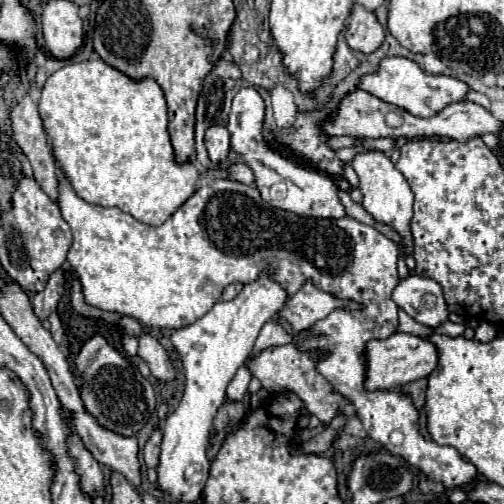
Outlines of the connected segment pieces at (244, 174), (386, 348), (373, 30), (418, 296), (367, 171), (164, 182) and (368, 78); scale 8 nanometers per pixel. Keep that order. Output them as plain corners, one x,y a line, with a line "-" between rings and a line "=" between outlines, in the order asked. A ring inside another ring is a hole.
238,162
238,164
230,166
230,178
238,180
238,182
242,182
242,184
248,184
248,186
254,184
254,172
252,172
252,168
250,168
248,164
244,164
244,162
=
396,332
386,340
370,340
366,344
366,360
368,360
368,368
366,368
366,388
368,390
400,388
412,380
430,376
438,364
438,352
430,340
424,340
414,334
=
354,4
348,28
346,28
346,42
352,50
362,54
372,54
384,42
384,28
376,20
374,12
368,12
364,6
=
412,274
406,280
400,280
400,284
392,292
392,300
410,318
430,328
436,328
444,320
448,320
442,288
436,280
=
364,152
358,154
352,160
352,168
356,170
358,178
360,178
360,190
362,190
362,206
364,210
380,224
386,224
390,228
394,228
398,232
398,236
402,238
400,248
404,254
412,254
414,250
414,240
410,234
410,220
412,220
412,190
408,186
408,182
404,180
404,176
396,170
396,166
390,162
390,158
384,152
=
100,58
68,64
46,80
40,92
38,112
44,122
44,130
52,140
54,160
84,202
102,208
118,206
122,212
132,214
144,224
160,226
194,194
198,170
194,162
178,164
174,160
168,136
167,103
164,92
154,80
130,80
=
390,56
384,58
380,62
380,68
376,74
366,74
362,84
362,90
378,96
384,102
390,102
394,106
400,106
404,110
408,110
414,116
420,118
430,118
434,114
438,114
440,110
444,110
448,104
454,102
466,102
466,94
468,94
468,84
462,80
456,80
452,76
432,76
426,74
416,62
408,60
408,58
398,58
398,56

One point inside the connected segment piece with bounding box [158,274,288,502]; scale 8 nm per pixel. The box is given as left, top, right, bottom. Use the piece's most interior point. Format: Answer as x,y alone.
213,348

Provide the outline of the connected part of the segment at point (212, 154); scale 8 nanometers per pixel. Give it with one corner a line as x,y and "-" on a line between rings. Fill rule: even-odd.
210,126
206,130
206,148
208,148
208,158
214,164
226,162
228,150
230,150
230,134
224,126

